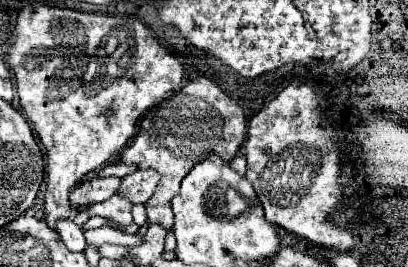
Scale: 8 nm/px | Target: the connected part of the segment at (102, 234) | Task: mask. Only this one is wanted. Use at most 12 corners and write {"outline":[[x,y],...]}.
{"outline":[[110,226],[86,230],[86,244],[140,246],[138,234],[126,234]]}

